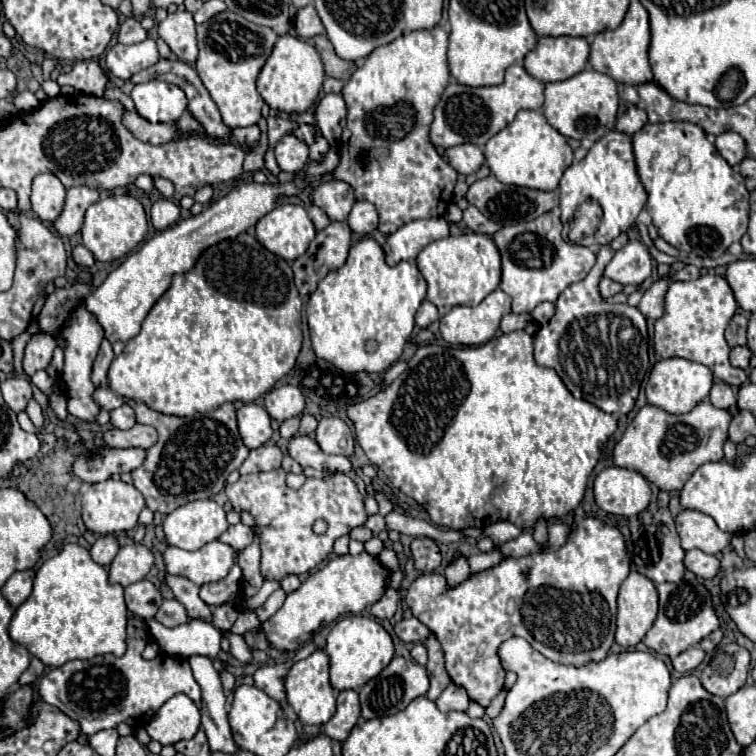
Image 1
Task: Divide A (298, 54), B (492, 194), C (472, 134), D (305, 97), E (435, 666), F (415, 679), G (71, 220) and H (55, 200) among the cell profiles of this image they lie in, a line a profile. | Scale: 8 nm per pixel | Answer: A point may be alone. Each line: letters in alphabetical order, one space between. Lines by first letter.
A D
B
C
E
F
G
H

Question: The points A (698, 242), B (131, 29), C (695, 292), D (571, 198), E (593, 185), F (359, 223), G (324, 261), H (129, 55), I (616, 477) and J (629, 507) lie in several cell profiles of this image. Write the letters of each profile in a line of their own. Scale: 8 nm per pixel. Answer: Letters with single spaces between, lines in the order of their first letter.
A
B
C
D E
F
G
H
I J

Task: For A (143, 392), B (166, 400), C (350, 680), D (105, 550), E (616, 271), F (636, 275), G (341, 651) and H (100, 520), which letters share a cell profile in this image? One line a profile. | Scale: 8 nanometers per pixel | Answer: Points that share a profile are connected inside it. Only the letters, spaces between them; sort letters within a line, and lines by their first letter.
A B
C G
D
E F
H

